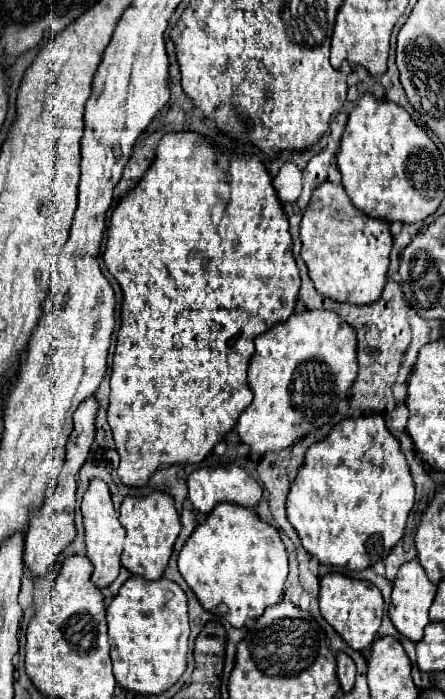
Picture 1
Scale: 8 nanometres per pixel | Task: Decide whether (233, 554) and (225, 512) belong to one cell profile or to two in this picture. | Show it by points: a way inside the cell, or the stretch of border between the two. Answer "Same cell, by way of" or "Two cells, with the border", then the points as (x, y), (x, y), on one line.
Same cell, by way of (227, 532)

